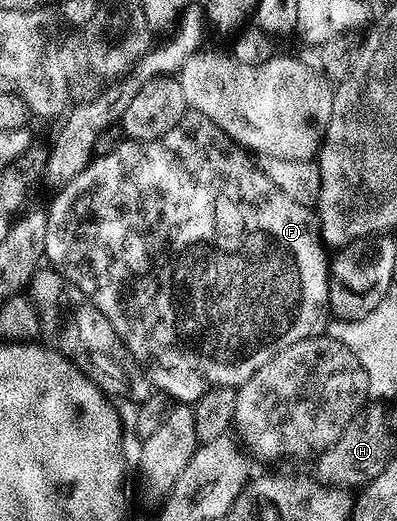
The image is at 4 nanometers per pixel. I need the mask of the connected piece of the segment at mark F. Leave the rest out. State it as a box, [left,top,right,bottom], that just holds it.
[44,111,330,403]

